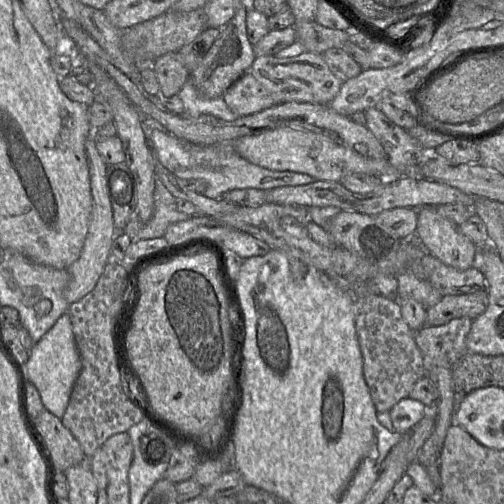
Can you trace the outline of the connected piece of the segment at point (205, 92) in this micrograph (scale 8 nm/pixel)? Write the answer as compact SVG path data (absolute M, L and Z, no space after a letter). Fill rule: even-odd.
M244 1L237 8L233 18L220 29L219 36L203 58L189 73L189 81L206 98L217 98L233 85L242 75L250 71L255 60L255 50L247 36L246 17L250 6Z

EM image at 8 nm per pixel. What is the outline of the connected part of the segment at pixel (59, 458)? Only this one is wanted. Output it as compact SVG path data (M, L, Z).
M44 408L34 418L34 423L51 454L56 471L64 472L83 462L85 454L80 443L60 418Z

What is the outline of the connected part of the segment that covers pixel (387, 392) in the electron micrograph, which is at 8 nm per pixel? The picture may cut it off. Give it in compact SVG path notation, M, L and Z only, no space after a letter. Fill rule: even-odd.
M369 294L355 301L355 327L363 357L363 374L377 412L390 411L401 399L409 397L414 384L425 376L424 357L417 346L415 332L404 320L397 301Z

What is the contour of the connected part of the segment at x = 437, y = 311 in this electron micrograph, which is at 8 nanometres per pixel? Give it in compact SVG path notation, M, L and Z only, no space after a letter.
M485 290L442 296L437 304L427 308L425 326L439 326L461 317L475 319L487 309L488 303Z

